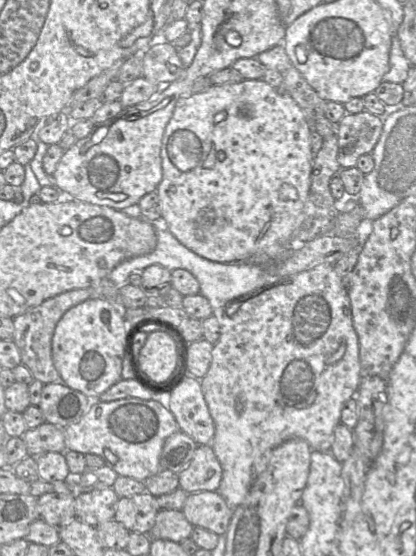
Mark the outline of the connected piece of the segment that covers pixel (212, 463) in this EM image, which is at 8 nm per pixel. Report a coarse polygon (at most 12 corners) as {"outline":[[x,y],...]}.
{"outline":[[210,444],[178,473],[187,493],[216,491],[222,467]]}

